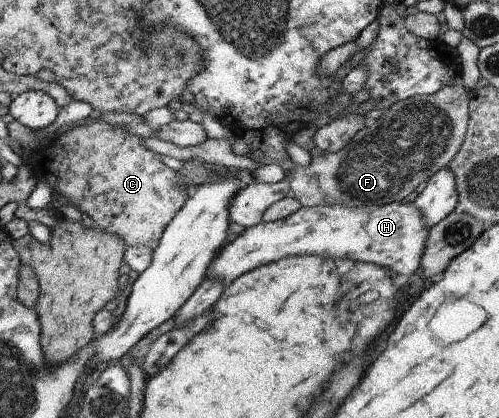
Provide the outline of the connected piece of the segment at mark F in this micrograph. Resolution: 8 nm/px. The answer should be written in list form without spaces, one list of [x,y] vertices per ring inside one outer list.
[[[459,78],[452,85],[438,89],[430,95],[418,94],[406,99],[395,101],[377,119],[368,119],[366,124],[356,132],[356,135],[338,151],[328,153],[318,151],[314,147],[312,137],[317,130],[315,126],[298,131],[292,141],[310,154],[311,160],[307,167],[296,166],[286,172],[289,194],[300,207],[334,204],[346,207],[362,207],[384,205],[390,202],[402,201],[412,193],[417,185],[424,185],[430,175],[447,167],[449,161],[456,155],[466,127],[468,127],[468,94]]]

